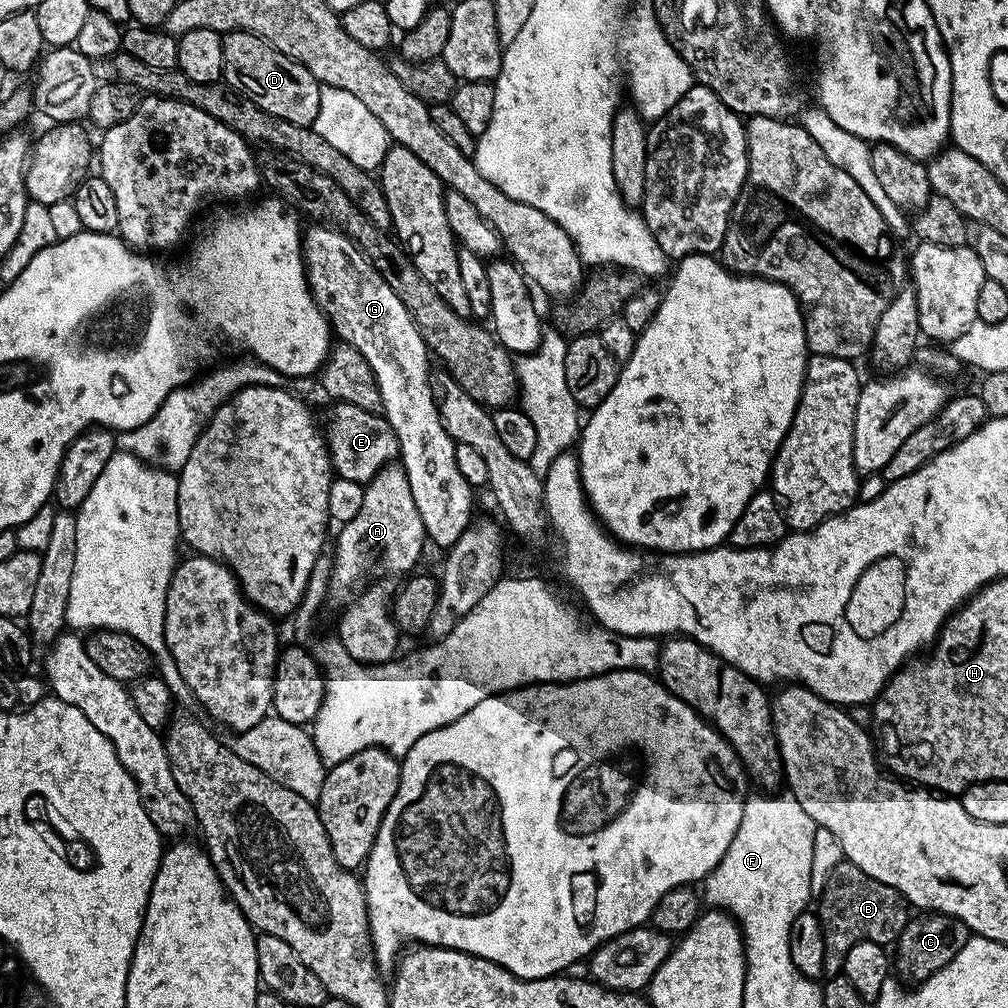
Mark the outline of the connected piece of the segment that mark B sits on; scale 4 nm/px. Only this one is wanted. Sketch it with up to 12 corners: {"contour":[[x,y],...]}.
{"contour":[[838,862],[816,906],[824,976],[868,940],[893,945],[910,919],[900,892]]}

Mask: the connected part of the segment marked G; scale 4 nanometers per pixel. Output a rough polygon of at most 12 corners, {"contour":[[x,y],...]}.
{"contour":[[331,226],[302,236],[315,302],[378,380],[399,463],[441,550],[474,490],[432,356],[381,272]]}

